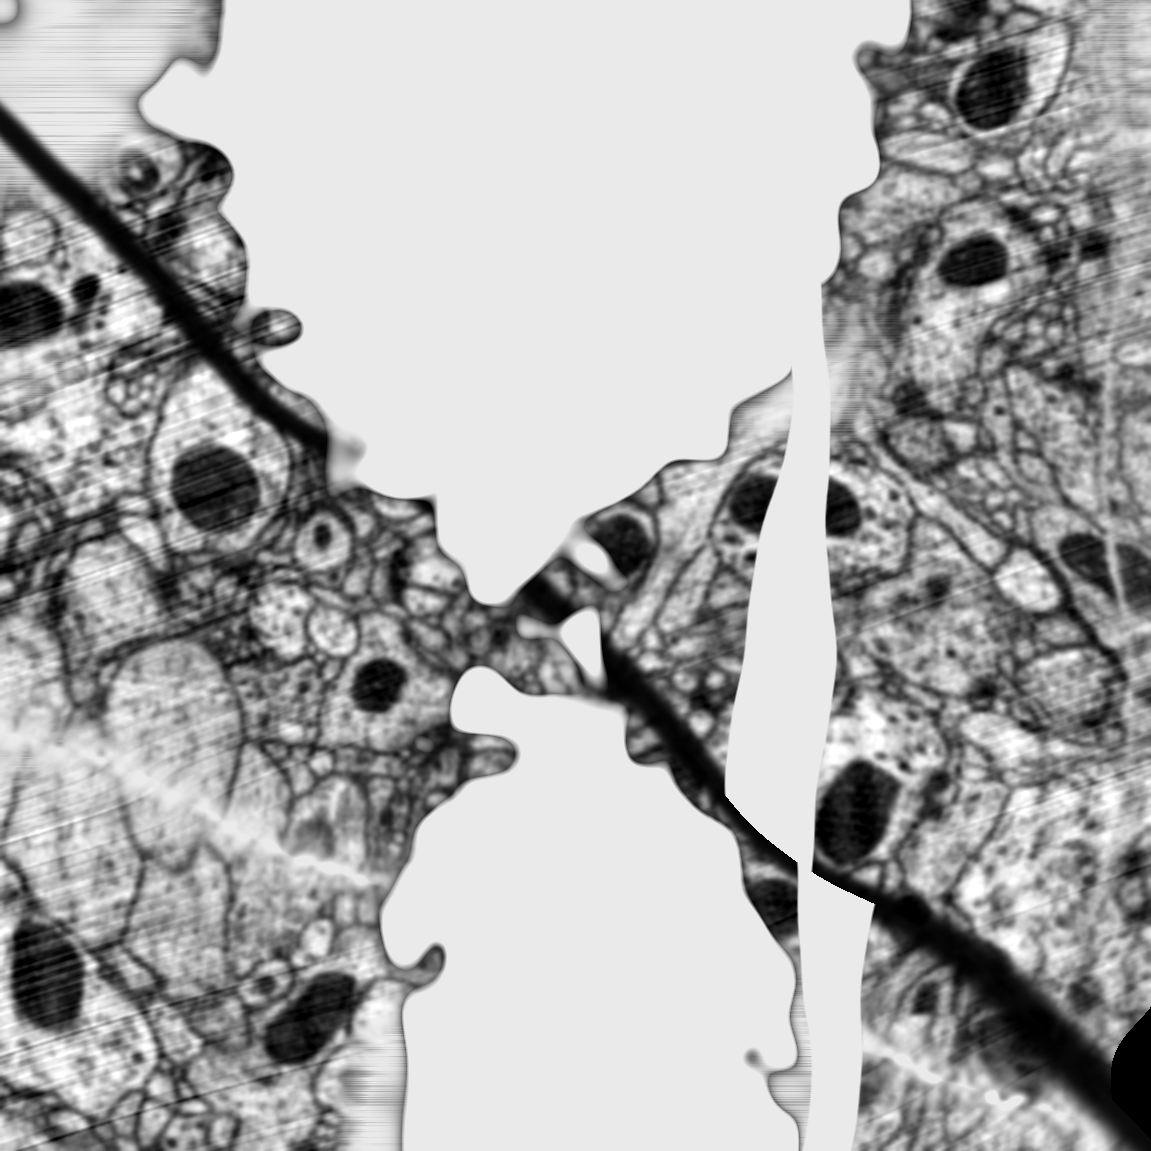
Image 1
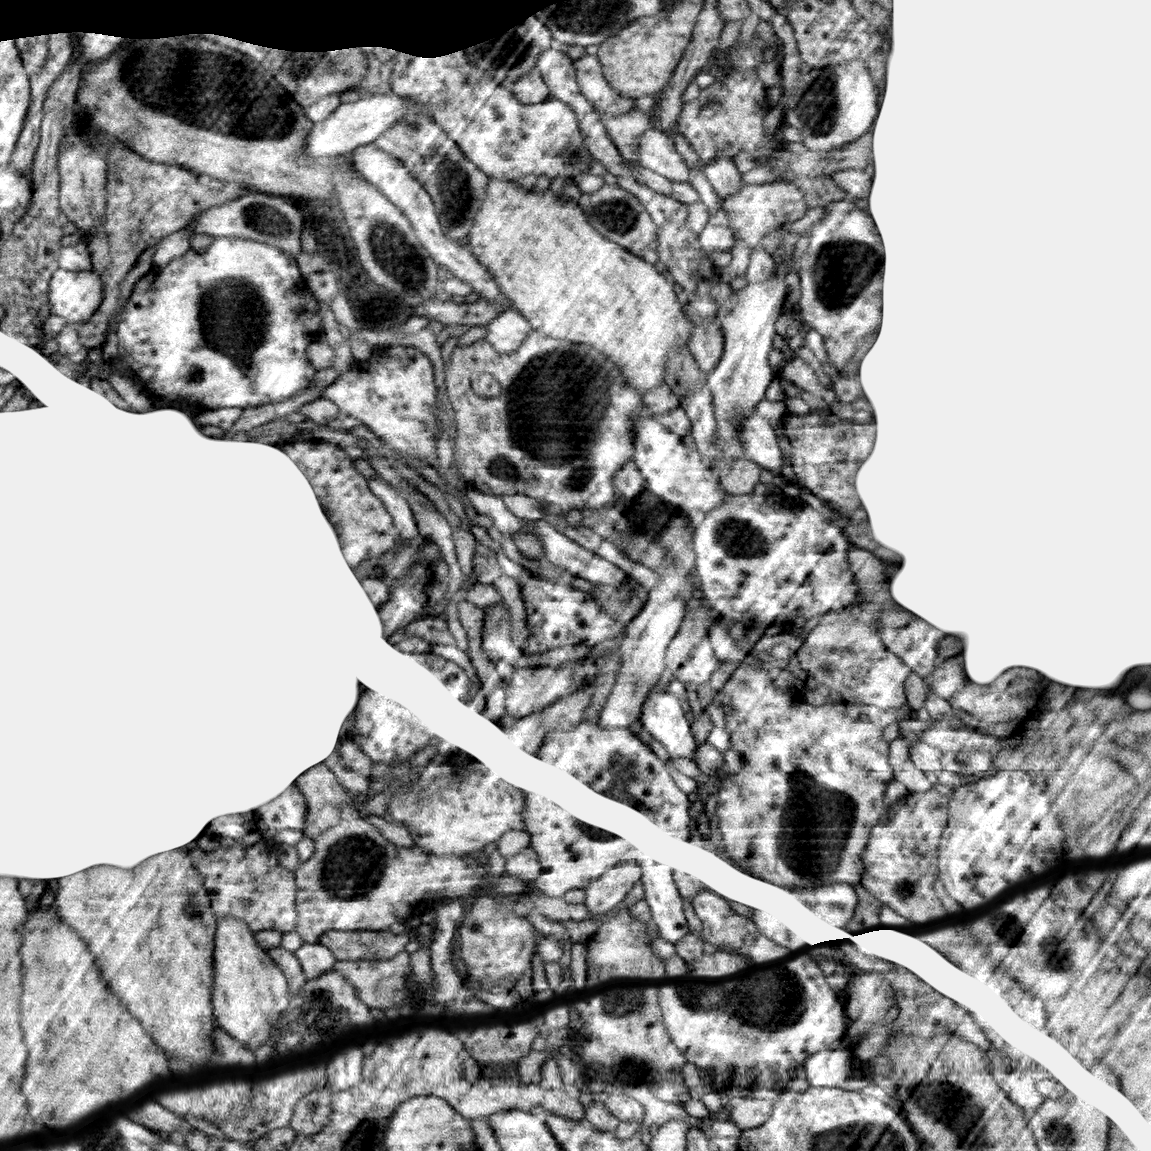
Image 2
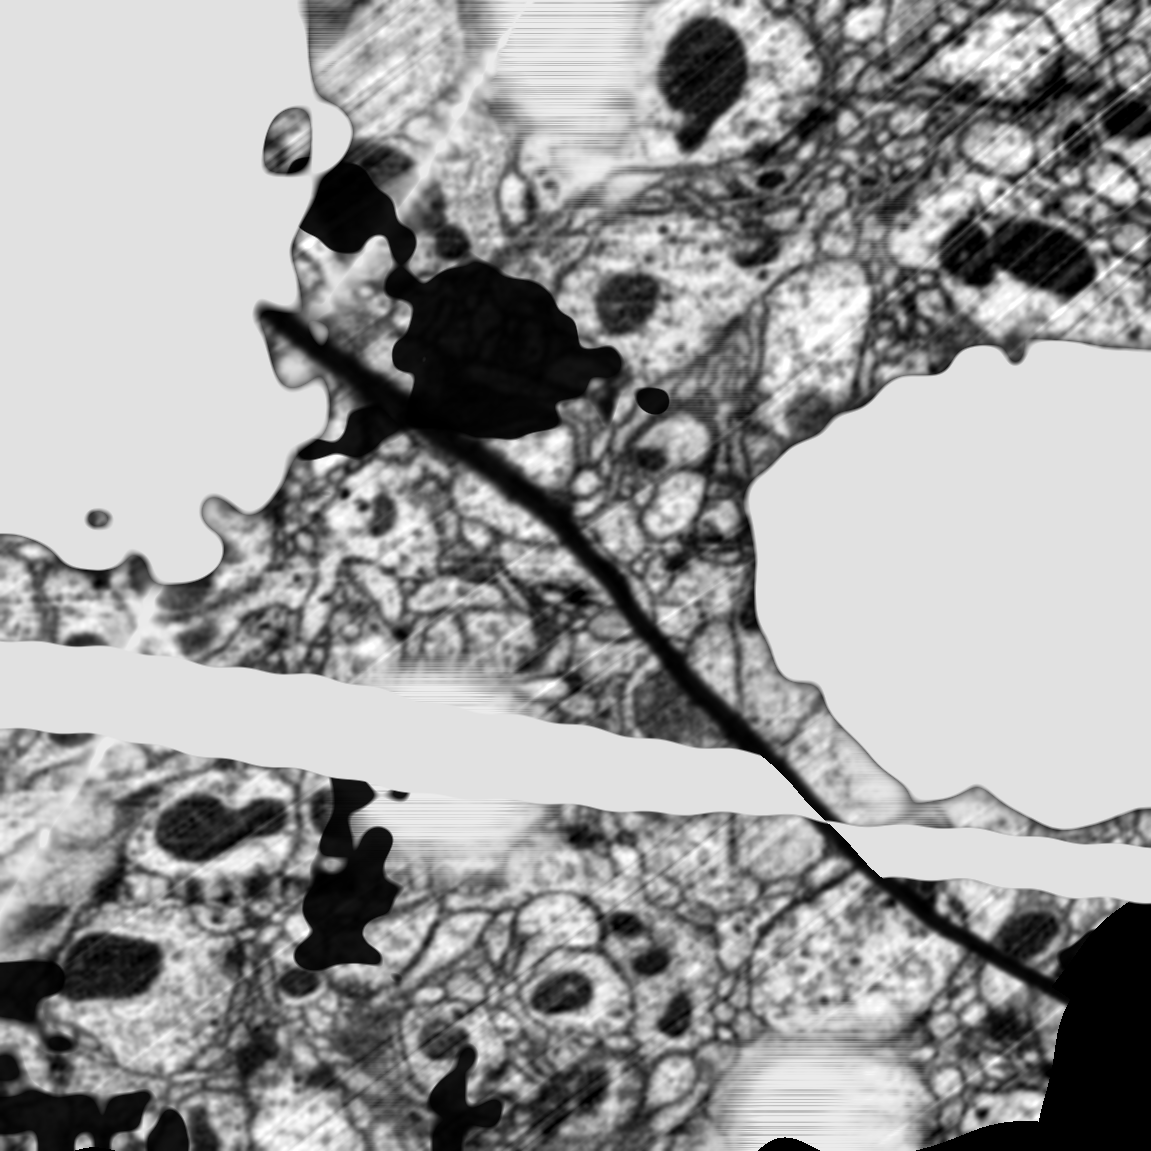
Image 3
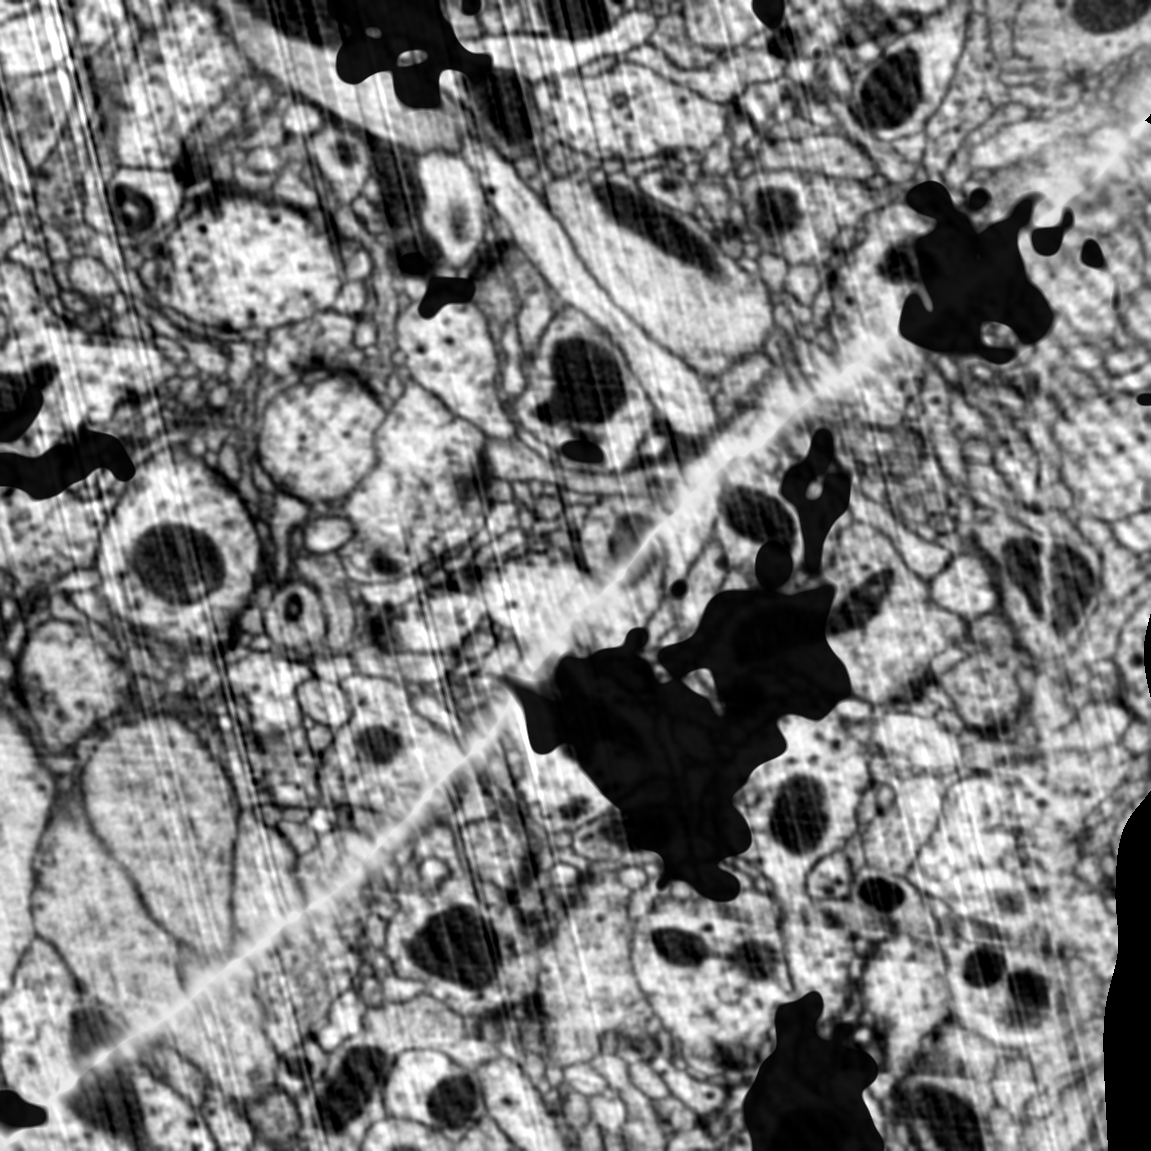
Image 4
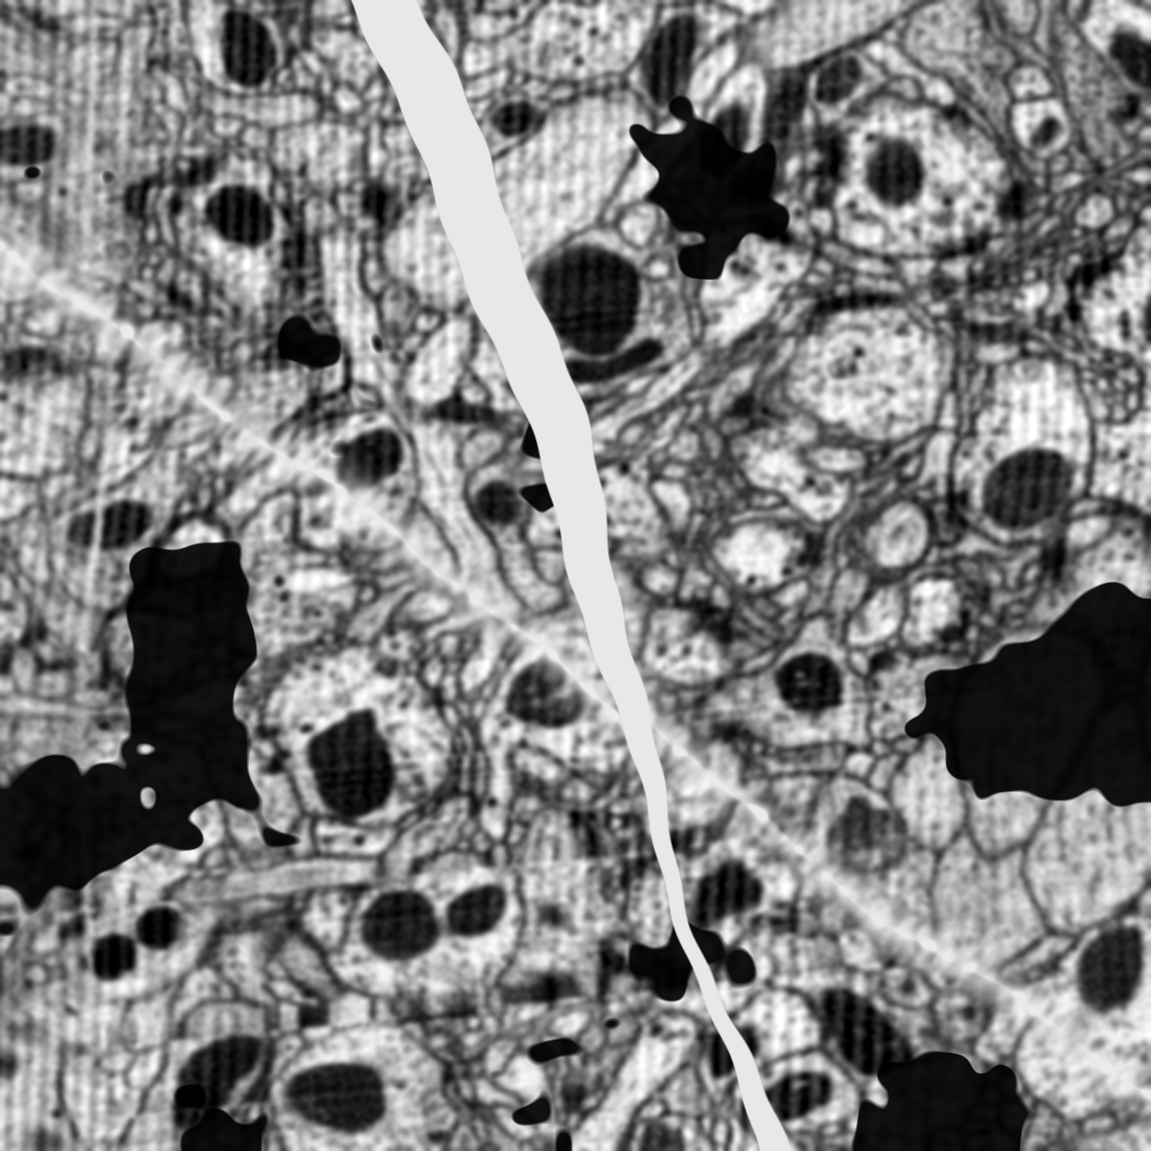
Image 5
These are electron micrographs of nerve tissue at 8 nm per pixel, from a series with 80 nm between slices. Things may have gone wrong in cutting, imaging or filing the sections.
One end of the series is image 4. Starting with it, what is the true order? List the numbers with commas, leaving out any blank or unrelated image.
4, 1, 5, 2, 3

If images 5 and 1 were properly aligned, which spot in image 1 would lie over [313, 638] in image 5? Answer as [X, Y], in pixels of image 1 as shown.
[910, 673]

